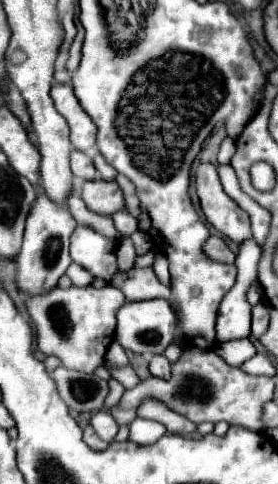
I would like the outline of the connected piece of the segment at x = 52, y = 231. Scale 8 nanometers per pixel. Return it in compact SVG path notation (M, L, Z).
M44 194L38 196L36 206L30 210L30 216L26 220L26 232L24 232L24 244L16 258L16 286L26 296L40 296L44 292L50 292L58 280L66 274L66 268L72 264L72 258L68 254L68 240L74 232L76 222L68 212L68 206L56 206L50 202Z

